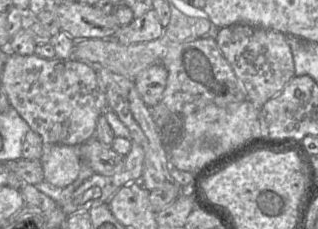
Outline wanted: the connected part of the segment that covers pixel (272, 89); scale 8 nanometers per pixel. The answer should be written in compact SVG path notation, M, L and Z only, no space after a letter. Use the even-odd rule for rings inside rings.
M236 24L216 29L213 37L242 84L247 100L256 106L261 107L276 96L296 76L288 36L280 32L248 24Z

